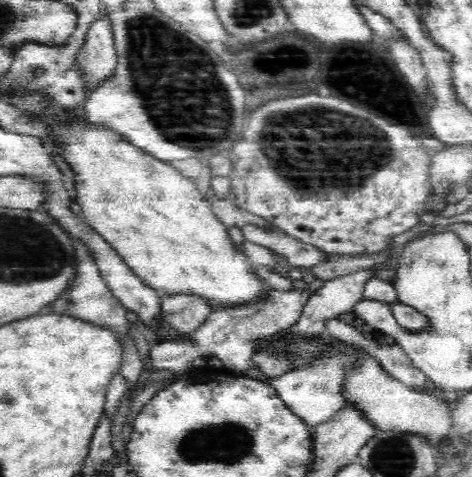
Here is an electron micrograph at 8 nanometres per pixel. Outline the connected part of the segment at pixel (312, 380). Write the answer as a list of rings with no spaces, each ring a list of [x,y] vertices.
[[[330,359],[320,367],[310,366],[304,370],[287,371],[269,385],[284,403],[284,407],[294,413],[294,416],[300,417],[300,421],[311,429],[330,420],[345,407],[338,388],[340,376],[342,376],[342,367],[339,366],[339,360]]]

